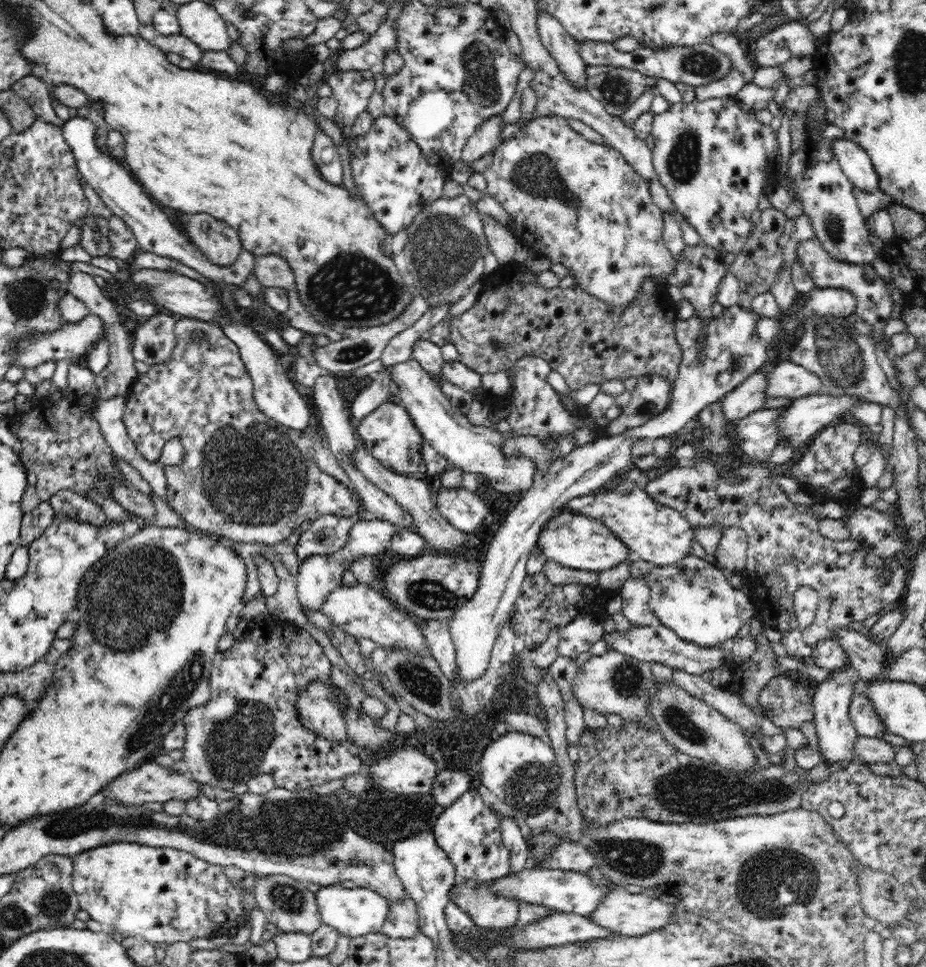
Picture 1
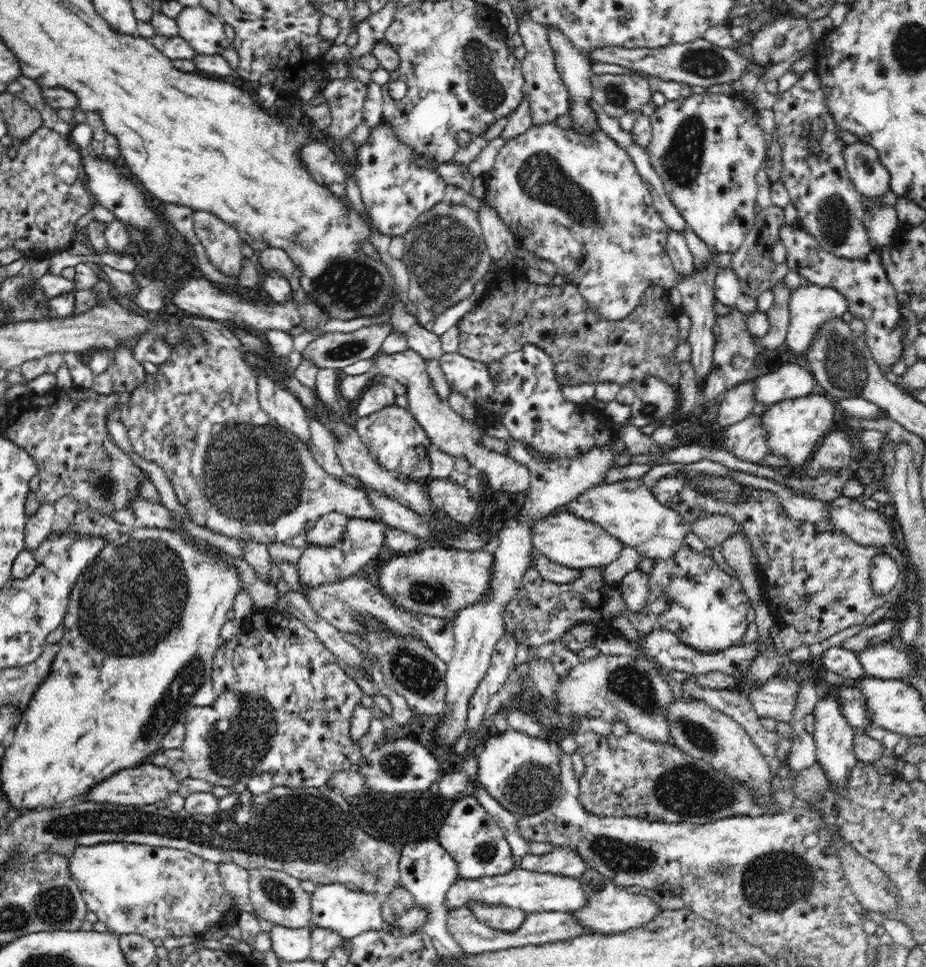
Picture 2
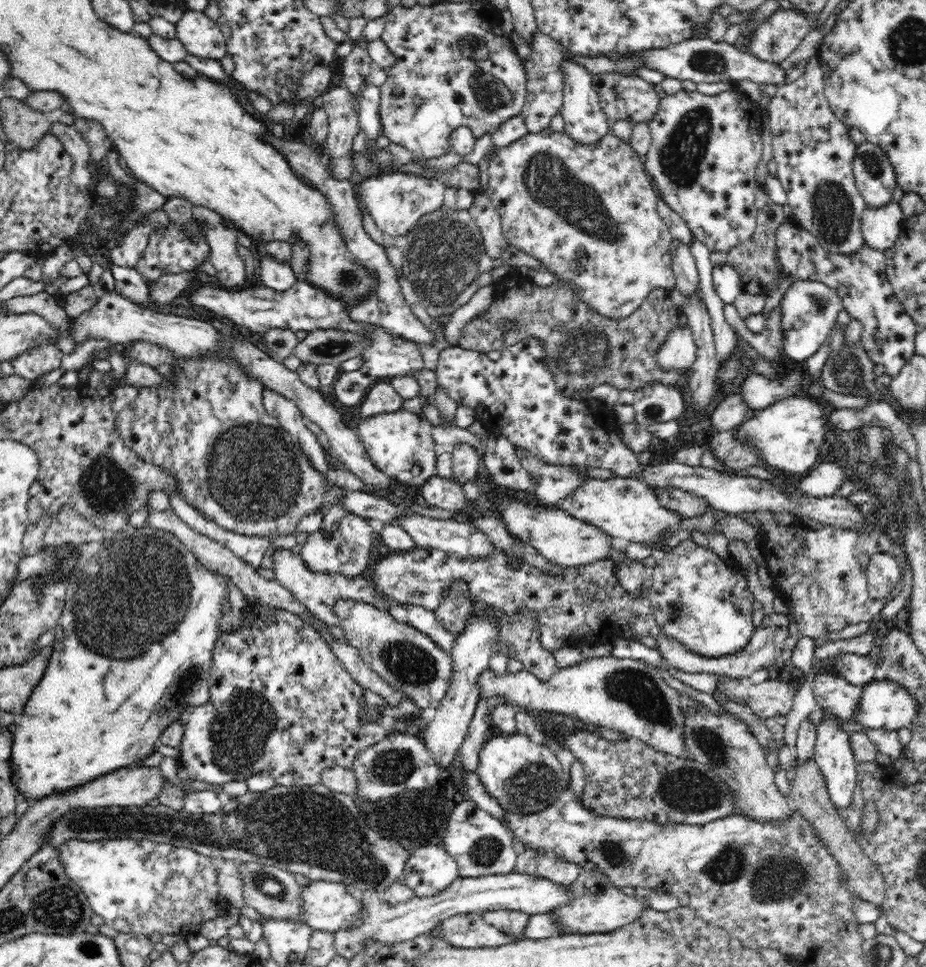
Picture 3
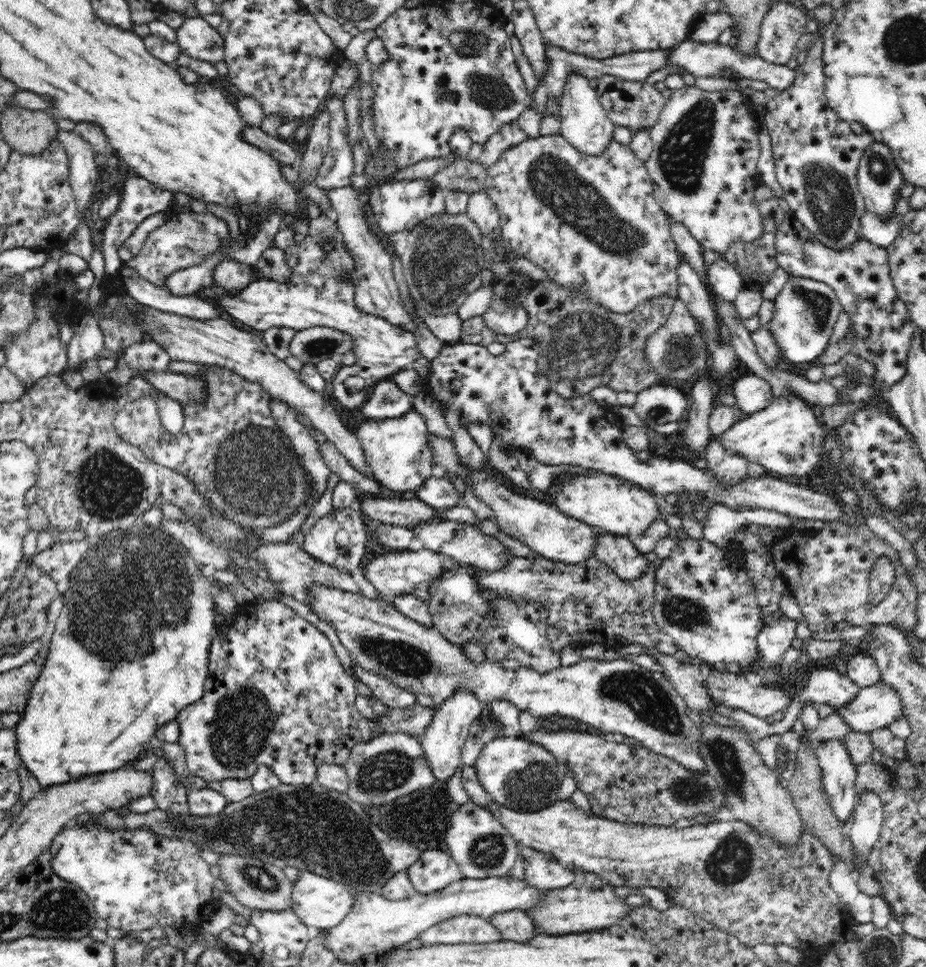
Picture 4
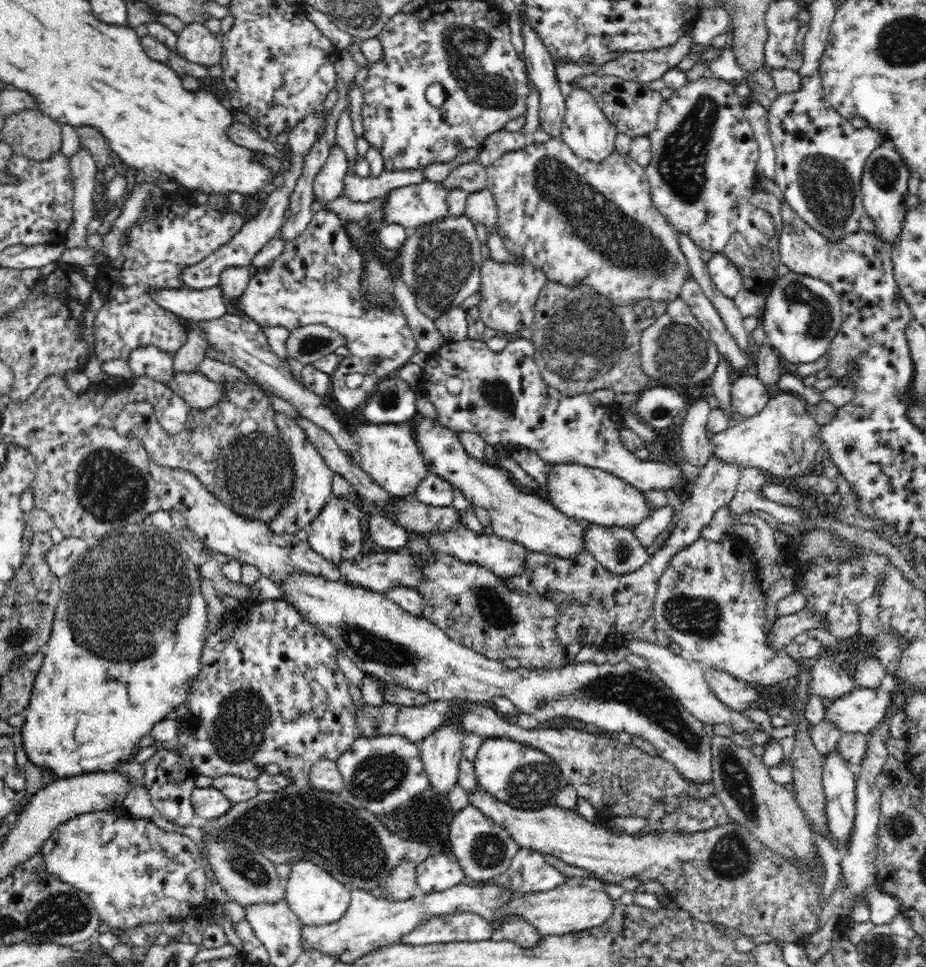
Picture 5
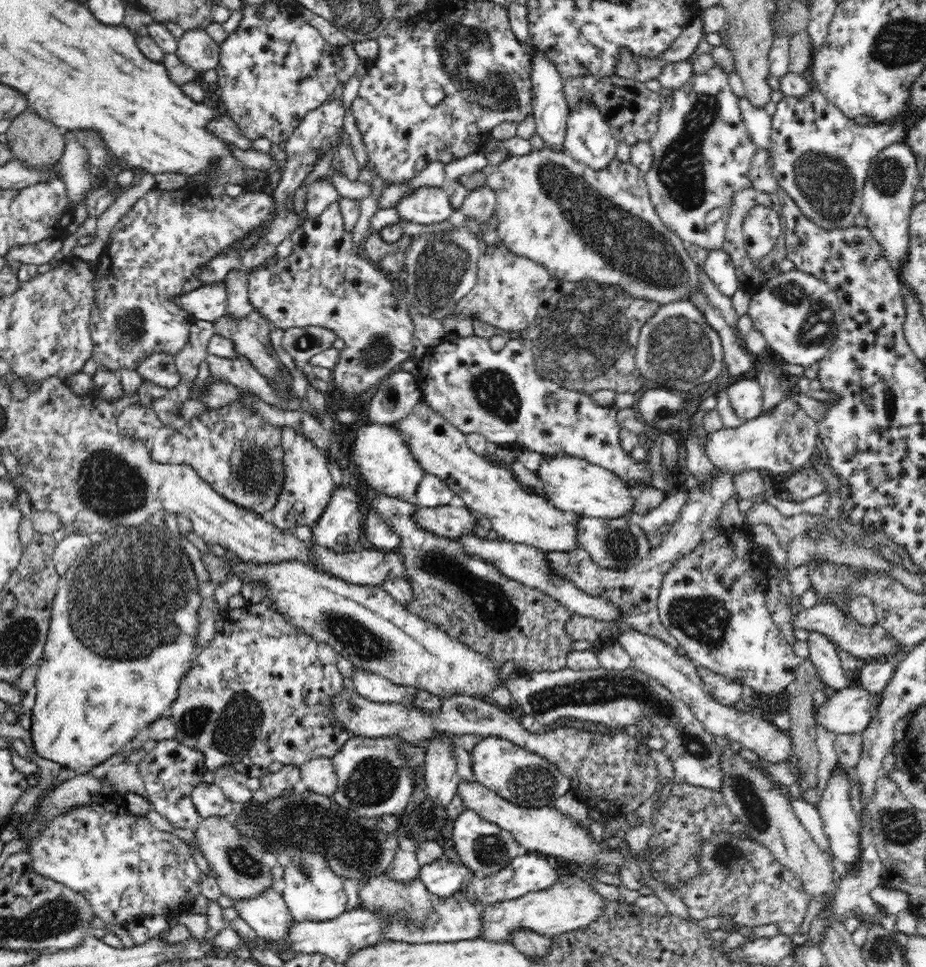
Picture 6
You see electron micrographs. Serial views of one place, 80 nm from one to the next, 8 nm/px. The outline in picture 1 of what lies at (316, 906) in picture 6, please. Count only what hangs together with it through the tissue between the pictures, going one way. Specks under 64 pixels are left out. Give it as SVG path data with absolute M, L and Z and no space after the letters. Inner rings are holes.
M328 885L315 892L315 897L322 923L332 926L339 935L346 935L352 939L366 934L381 933L390 912L391 903L388 899L369 888Z

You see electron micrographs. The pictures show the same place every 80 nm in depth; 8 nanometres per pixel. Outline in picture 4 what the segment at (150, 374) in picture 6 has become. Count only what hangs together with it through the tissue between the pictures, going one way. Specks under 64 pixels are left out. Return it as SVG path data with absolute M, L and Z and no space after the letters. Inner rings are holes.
M140 341L132 344L121 353L124 362L132 370L152 370L164 372L172 361L164 347L154 341Z

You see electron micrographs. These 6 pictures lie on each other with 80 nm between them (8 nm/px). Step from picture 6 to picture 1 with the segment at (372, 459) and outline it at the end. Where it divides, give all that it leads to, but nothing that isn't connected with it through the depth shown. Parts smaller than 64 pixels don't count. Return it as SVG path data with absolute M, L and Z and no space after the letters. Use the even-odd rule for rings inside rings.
M382 402L376 410L372 410L360 422L357 434L363 441L363 448L371 453L373 458L376 458L384 467L395 473L409 476L422 477L426 474L425 465L421 458L423 437L415 428L408 411L400 402Z

